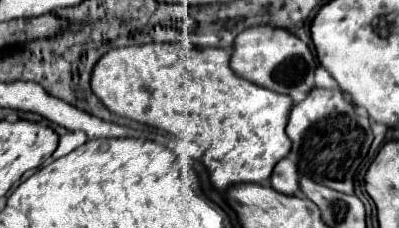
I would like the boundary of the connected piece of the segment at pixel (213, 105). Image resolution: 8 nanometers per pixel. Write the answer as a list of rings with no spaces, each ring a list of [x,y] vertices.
[[[141,44],[109,50],[93,68],[91,90],[103,102],[107,110],[123,118],[165,130],[169,134],[189,134],[189,126],[197,130],[207,142],[205,166],[209,170],[211,184],[225,192],[233,184],[241,182],[263,182],[271,176],[275,164],[287,156],[291,150],[291,140],[285,134],[289,110],[293,106],[291,98],[285,94],[275,94],[263,86],[247,82],[245,78],[233,74],[229,68],[229,54],[223,48],[197,48],[191,44]]]

